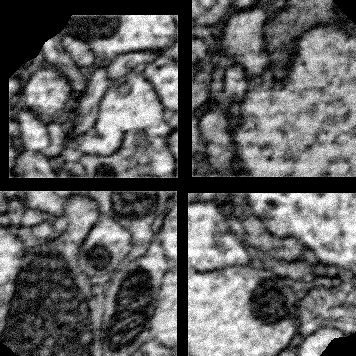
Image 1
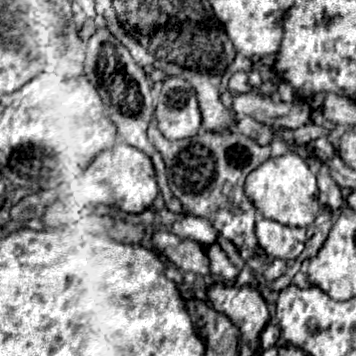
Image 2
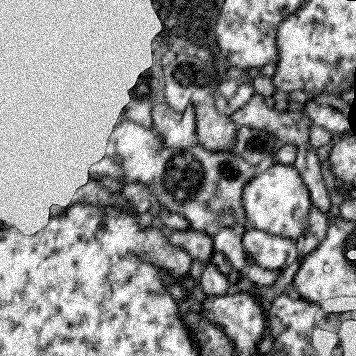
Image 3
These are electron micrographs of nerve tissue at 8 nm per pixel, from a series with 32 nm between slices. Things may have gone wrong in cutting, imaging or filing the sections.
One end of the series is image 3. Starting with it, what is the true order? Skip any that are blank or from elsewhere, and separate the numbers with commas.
3, 1, 2

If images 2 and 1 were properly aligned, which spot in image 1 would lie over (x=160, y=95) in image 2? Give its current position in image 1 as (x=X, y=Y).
(x=108, y=271)

